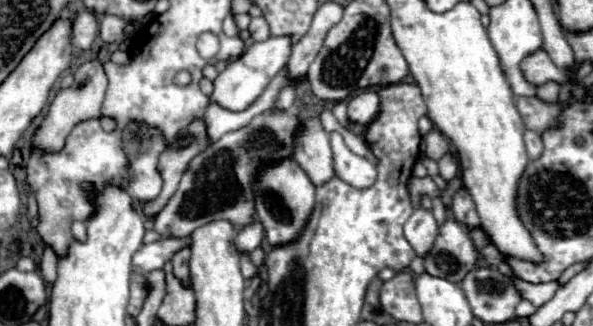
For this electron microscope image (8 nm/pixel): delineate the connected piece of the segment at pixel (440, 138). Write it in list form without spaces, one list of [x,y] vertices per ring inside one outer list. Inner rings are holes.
[[[435,128],[425,136],[425,142],[427,142],[425,154],[427,154],[431,160],[439,160],[443,154],[449,152],[449,142],[447,142],[447,138],[445,138],[439,130],[435,130]]]

